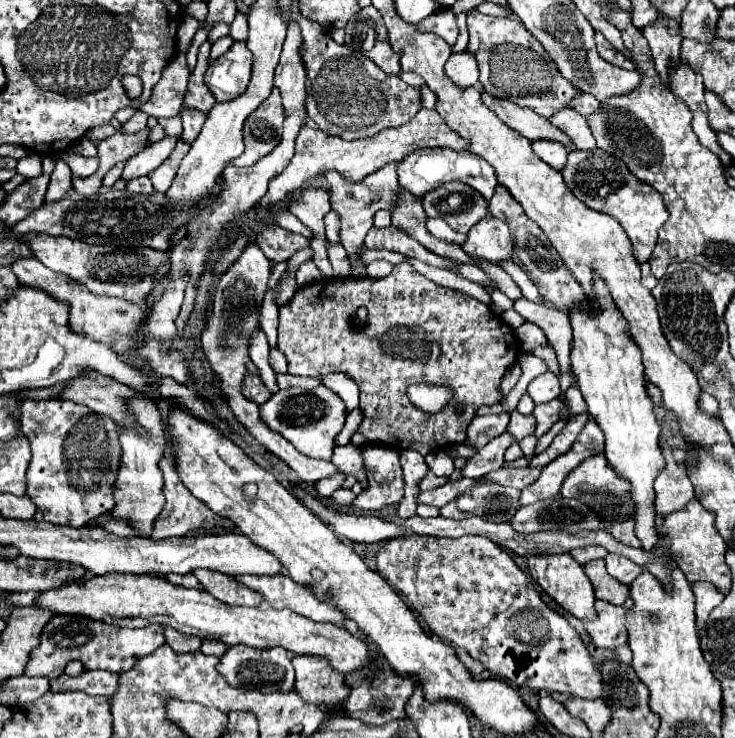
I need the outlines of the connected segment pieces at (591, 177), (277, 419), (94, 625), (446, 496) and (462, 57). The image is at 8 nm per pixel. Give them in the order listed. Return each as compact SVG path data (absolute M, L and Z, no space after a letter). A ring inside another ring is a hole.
M598 148L590 152L570 152L564 170L560 172L576 198L580 198L592 210L614 216L622 224L634 246L634 258L638 262L648 262L658 240L658 228L668 220L668 208L664 206L660 192L636 180L624 162L612 158L612 154L604 154L604 150Z
M318 386L314 390L300 390L300 388L288 388L288 390L278 390L272 394L272 398L260 406L262 420L278 434L282 434L290 442L290 428L298 428L300 432L300 446L296 446L298 452L310 456L310 458L320 458L320 460L330 460L332 452L336 448L336 436L340 434L344 420L346 420L346 406L340 396L336 396L332 390L326 386Z
M54 616L42 630L40 644L30 652L30 662L26 666L26 676L44 676L44 678L58 678L64 672L68 660L80 660L88 670L108 670L118 672L130 670L140 658L154 652L166 644L162 626L144 626L136 630L120 630L120 626L108 626L104 622L84 622L80 618L70 616ZM68 632L78 632L82 638L62 638Z
M460 478L460 480L454 480L454 482L448 482L440 488L434 488L434 490L428 490L428 492L420 492L418 494L418 502L420 504L432 504L432 506L446 506L450 500L454 500L456 496L460 496L462 492L466 492L468 488L472 488L476 482L474 480L468 480L468 478Z
M468 50L464 52L454 52L446 66L444 66L446 76L460 88L468 88L468 86L476 86L478 84L478 64L476 58L472 58L472 54L468 54Z

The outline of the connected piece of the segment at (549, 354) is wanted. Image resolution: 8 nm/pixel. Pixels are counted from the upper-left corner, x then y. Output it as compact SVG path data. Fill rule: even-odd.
M548 344L548 346L540 346L540 348L534 348L534 350L532 350L532 354L534 354L534 356L540 356L540 358L546 358L548 366L550 366L552 370L556 370L556 372L558 372L556 356L554 356L554 350L552 350L552 346L550 346L550 344Z

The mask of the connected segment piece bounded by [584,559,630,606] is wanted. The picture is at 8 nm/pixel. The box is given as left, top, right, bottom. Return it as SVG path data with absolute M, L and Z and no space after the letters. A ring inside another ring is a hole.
M603 559L588 562L584 570L594 586L594 594L598 600L606 600L612 602L614 606L622 606L630 598L630 588L626 588L622 582L616 582L616 578L608 574Z

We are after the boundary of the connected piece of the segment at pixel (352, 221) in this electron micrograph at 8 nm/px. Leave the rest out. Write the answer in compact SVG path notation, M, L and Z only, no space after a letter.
M388 164L376 172L372 172L370 176L366 176L362 182L348 182L344 180L338 172L328 172L326 180L332 186L332 196L330 196L330 204L332 210L336 210L340 214L342 220L342 228L340 228L340 238L342 238L342 246L346 248L348 260L352 264L350 276L352 278L366 278L366 266L362 262L362 242L366 232L372 228L372 216L378 210L394 210L398 206L398 194L400 194L400 186L398 186L398 178L396 178L396 166L398 164Z

